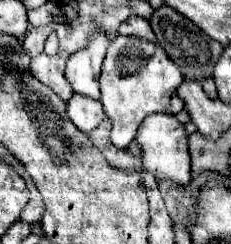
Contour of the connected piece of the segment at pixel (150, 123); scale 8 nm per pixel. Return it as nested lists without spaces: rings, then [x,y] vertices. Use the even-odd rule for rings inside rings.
[[[151,114],[143,120],[137,142],[143,148],[141,160],[145,172],[149,172],[155,178],[169,178],[179,184],[187,184],[191,180],[191,164],[189,164],[189,136],[185,132],[185,126],[175,118],[175,114]]]

